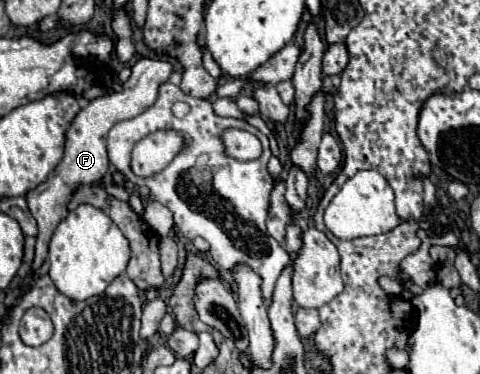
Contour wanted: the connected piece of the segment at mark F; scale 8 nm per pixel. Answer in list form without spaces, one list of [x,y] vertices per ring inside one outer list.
[[[148,56],[148,58],[140,58],[134,66],[132,66],[132,74],[130,78],[122,84],[120,92],[104,92],[104,96],[90,100],[72,120],[70,128],[66,130],[66,148],[64,148],[64,158],[62,162],[54,168],[52,176],[48,176],[48,180],[44,184],[40,184],[38,188],[34,188],[32,192],[26,194],[28,200],[28,208],[32,212],[32,216],[38,222],[38,236],[36,236],[36,258],[32,268],[36,270],[48,256],[48,242],[56,230],[56,226],[60,224],[60,220],[66,218],[68,214],[68,202],[72,200],[74,190],[80,184],[98,184],[100,180],[104,180],[104,176],[108,174],[108,152],[106,152],[106,138],[110,128],[116,122],[122,120],[130,120],[134,116],[138,116],[140,112],[148,110],[156,96],[158,96],[158,86],[162,82],[166,82],[172,74],[172,62],[168,58],[156,58],[156,56]]]

